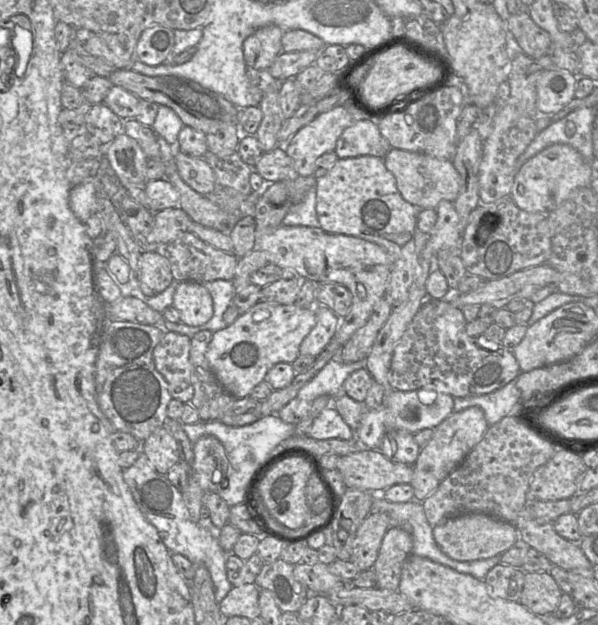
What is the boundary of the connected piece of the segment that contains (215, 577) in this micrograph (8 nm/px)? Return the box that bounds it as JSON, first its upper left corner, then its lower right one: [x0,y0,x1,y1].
[123,452,233,604]

